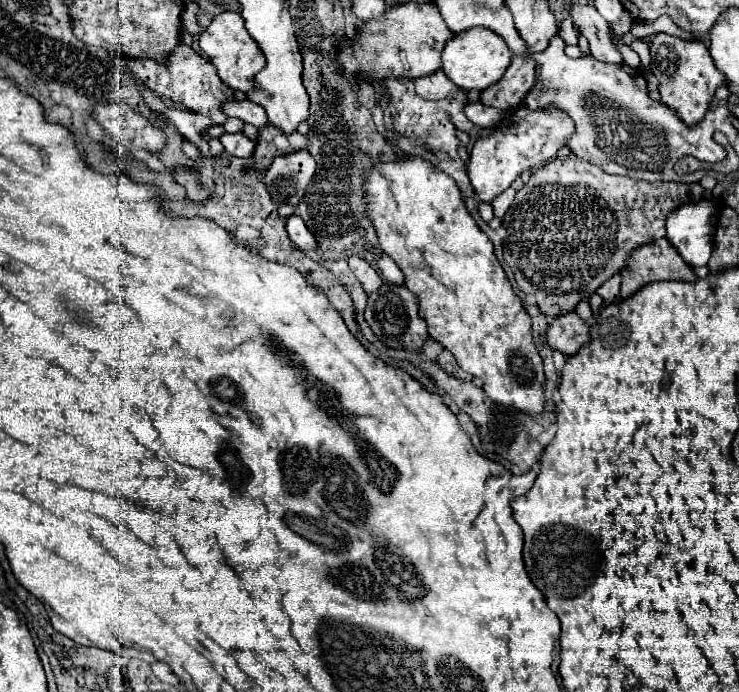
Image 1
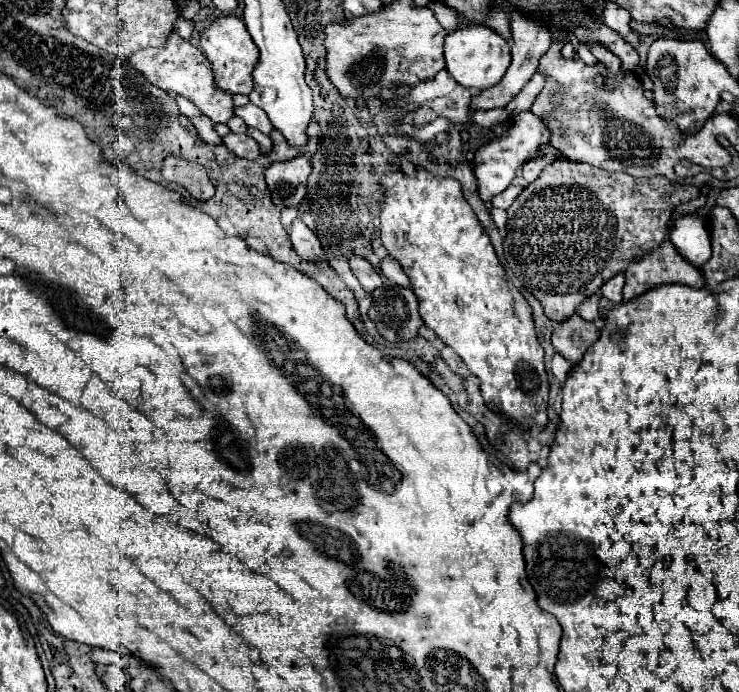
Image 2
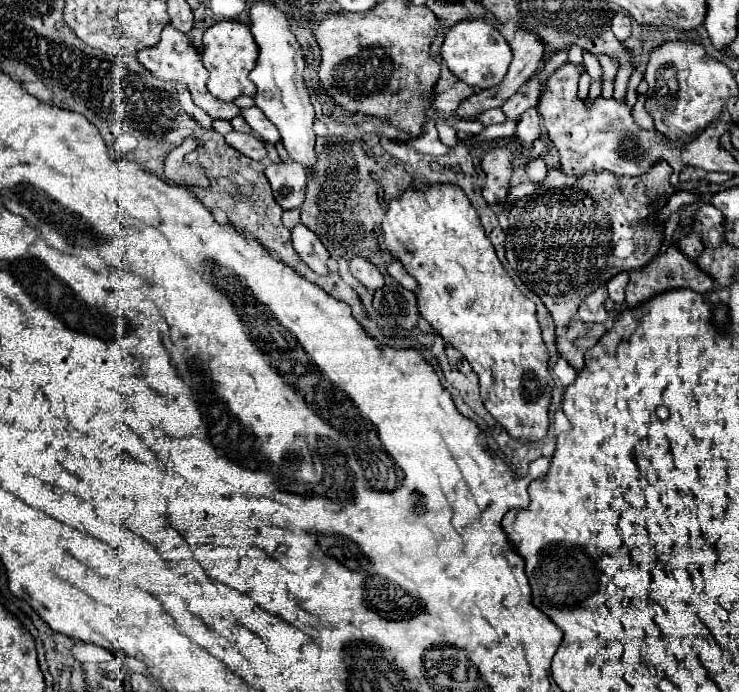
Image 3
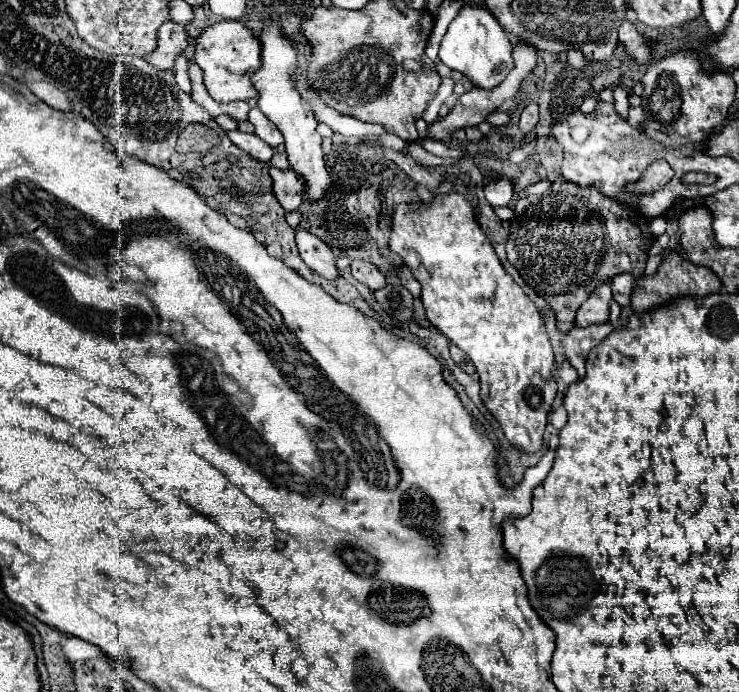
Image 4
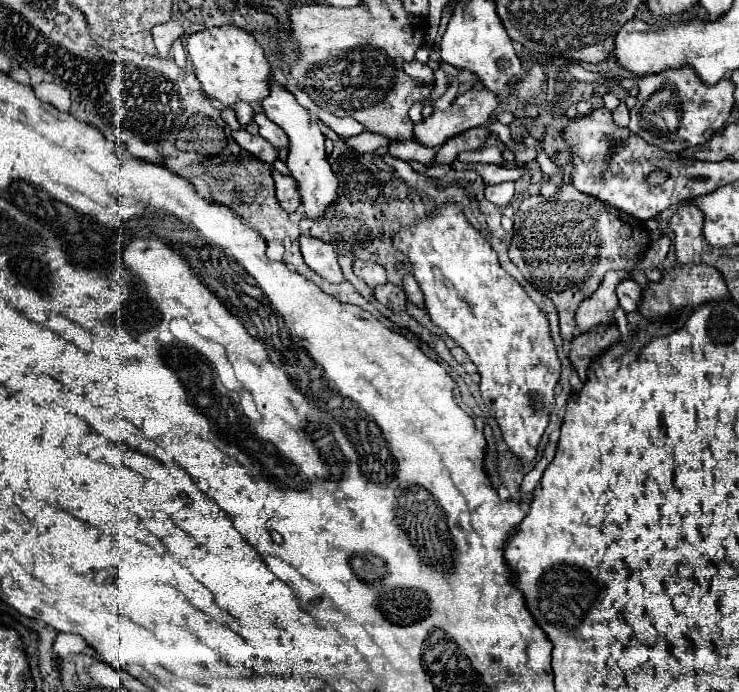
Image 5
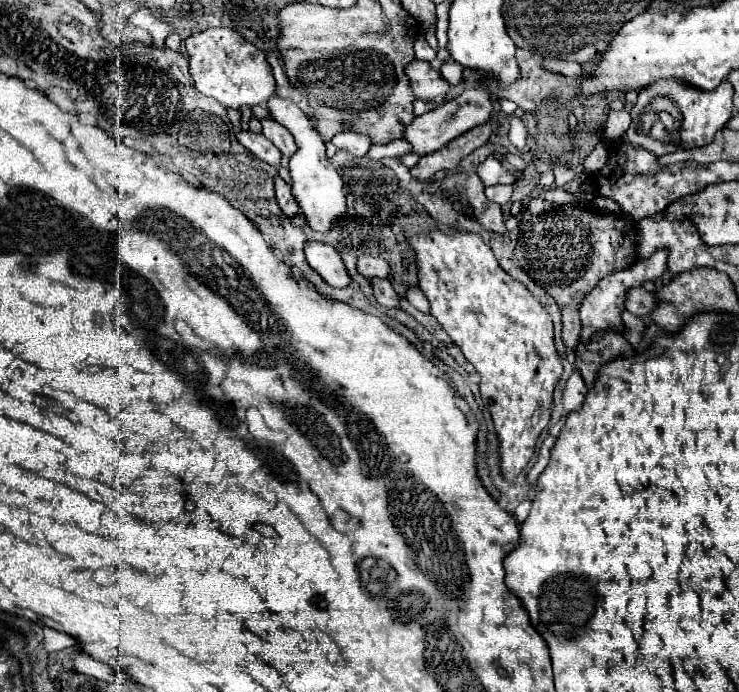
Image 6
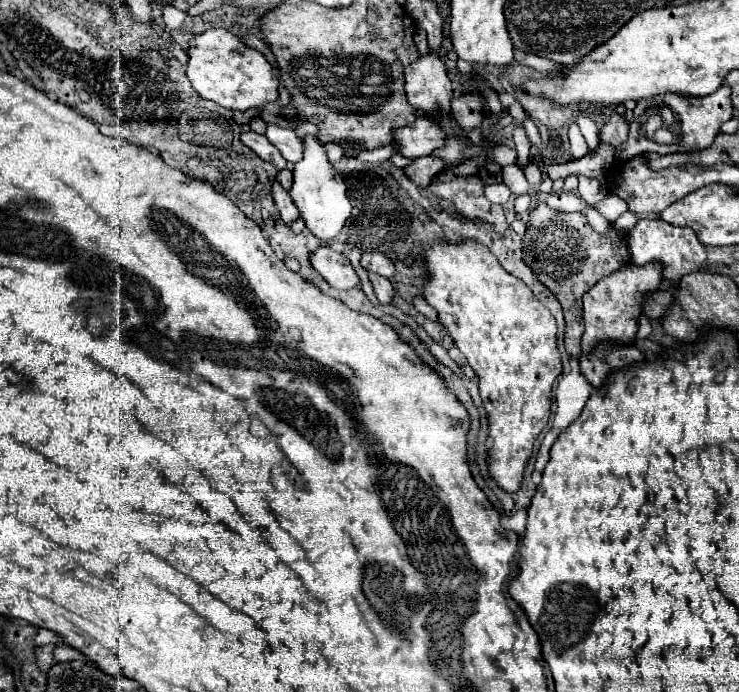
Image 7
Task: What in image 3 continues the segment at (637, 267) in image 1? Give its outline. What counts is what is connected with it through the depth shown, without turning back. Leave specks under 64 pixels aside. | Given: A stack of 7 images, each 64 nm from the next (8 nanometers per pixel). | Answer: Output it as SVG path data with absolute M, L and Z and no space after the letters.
M668 246L668 250L654 262L650 262L648 266L644 266L638 272L630 272L630 282L626 288L626 304L630 308L636 308L638 304L658 296L660 292L668 292L668 290L678 290L678 288L692 288L696 292L710 292L714 290L714 278L708 276L704 270L698 268L698 264L690 258L686 258L686 254L674 246Z

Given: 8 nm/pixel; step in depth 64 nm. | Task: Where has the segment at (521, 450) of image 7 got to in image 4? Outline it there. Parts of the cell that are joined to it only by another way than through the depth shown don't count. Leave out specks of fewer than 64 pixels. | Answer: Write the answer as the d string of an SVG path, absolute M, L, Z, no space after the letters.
M446 194L434 198L430 204L400 204L392 216L390 250L402 256L414 278L422 286L422 304L426 318L448 340L462 348L480 376L480 396L490 414L500 422L508 442L534 454L542 448L542 434L546 418L556 396L556 360L552 344L546 334L542 316L536 304L524 294L524 290L512 280L512 276L500 264L492 244L474 220L472 206L462 194Z

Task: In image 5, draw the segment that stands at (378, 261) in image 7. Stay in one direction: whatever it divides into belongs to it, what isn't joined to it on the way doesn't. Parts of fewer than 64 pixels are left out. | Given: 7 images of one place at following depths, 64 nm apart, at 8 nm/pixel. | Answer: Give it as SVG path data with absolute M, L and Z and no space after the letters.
M354 260L354 274L360 276L370 288L386 282L386 270L378 262L366 262L366 260Z

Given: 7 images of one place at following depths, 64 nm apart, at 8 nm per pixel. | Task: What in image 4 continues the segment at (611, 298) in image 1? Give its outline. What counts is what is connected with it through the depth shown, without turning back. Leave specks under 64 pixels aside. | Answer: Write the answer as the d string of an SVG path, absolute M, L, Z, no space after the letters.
M630 274L614 276L614 280L612 280L612 294L614 294L614 300L620 306L630 306L632 290L634 290L634 278Z

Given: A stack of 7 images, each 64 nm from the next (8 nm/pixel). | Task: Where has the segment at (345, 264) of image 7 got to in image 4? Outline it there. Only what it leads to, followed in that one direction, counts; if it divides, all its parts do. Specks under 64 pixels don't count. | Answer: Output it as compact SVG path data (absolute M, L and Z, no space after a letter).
M296 228L296 244L300 250L302 260L320 276L326 280L334 280L340 276L336 268L336 258L334 252L330 250L328 244L324 244L318 236L306 232L304 228Z

